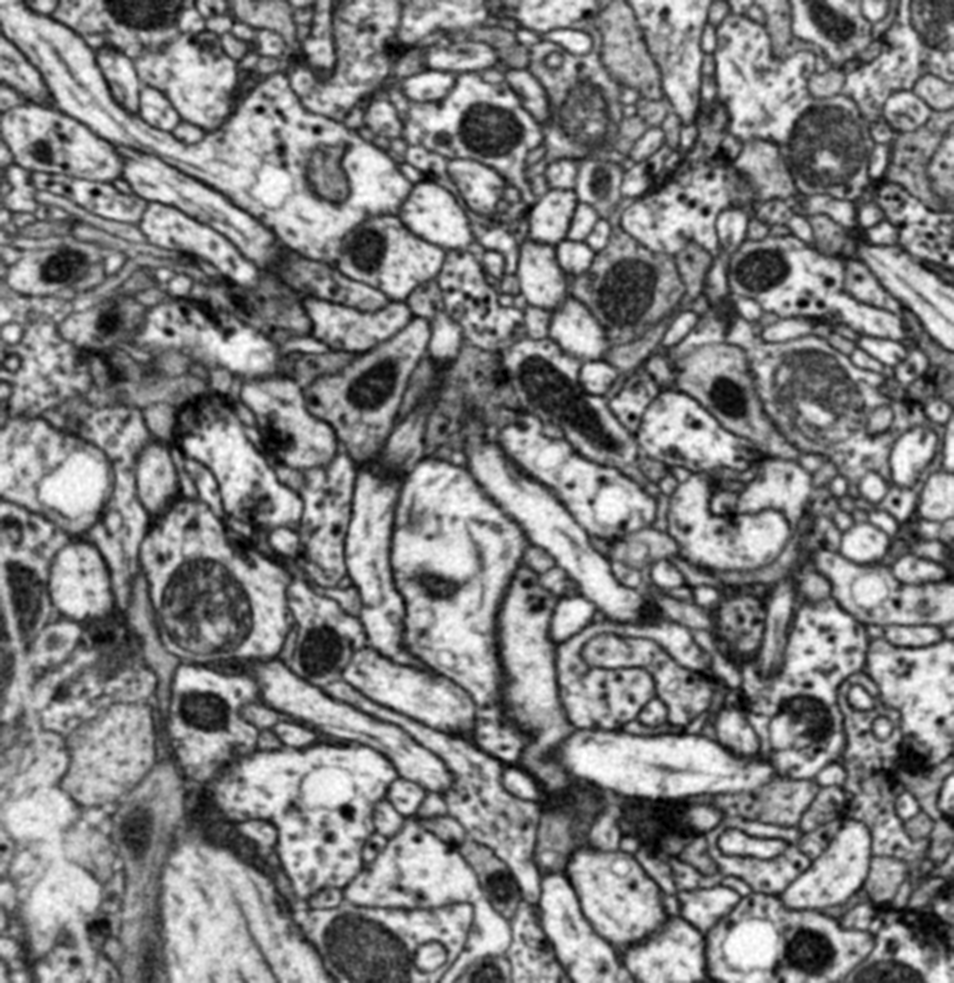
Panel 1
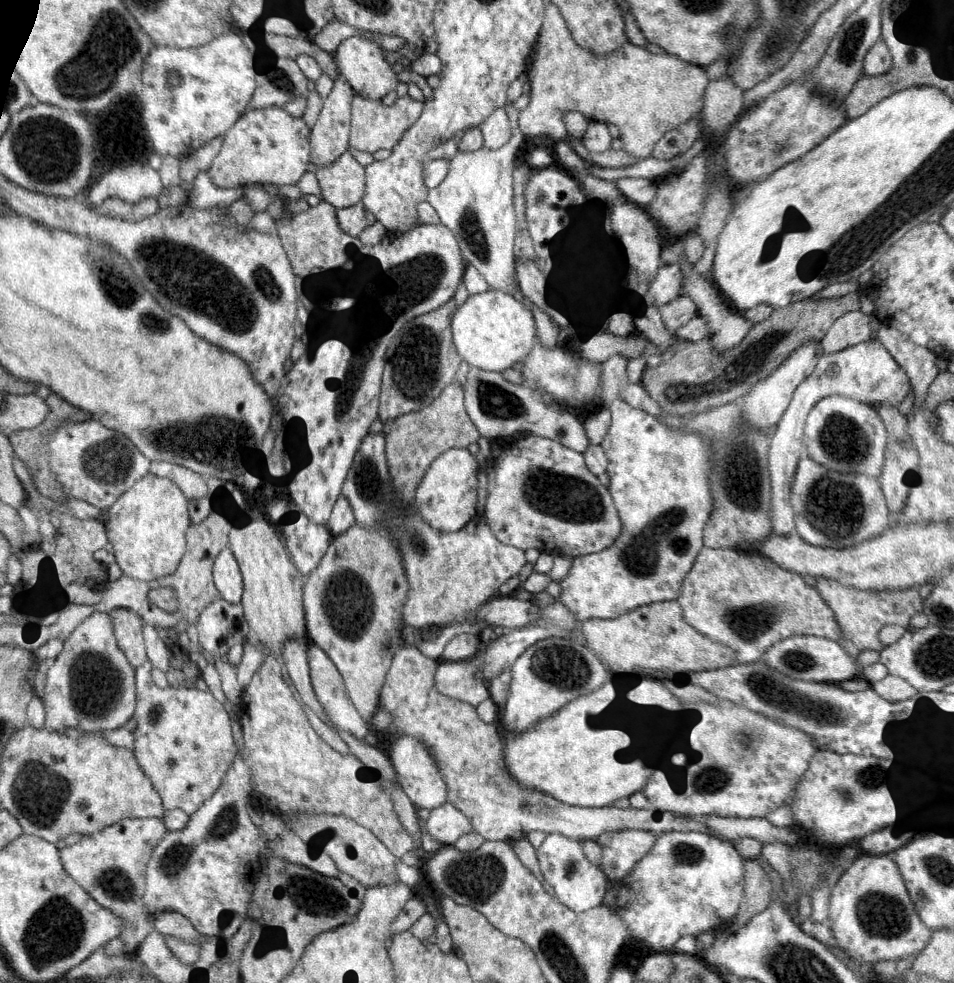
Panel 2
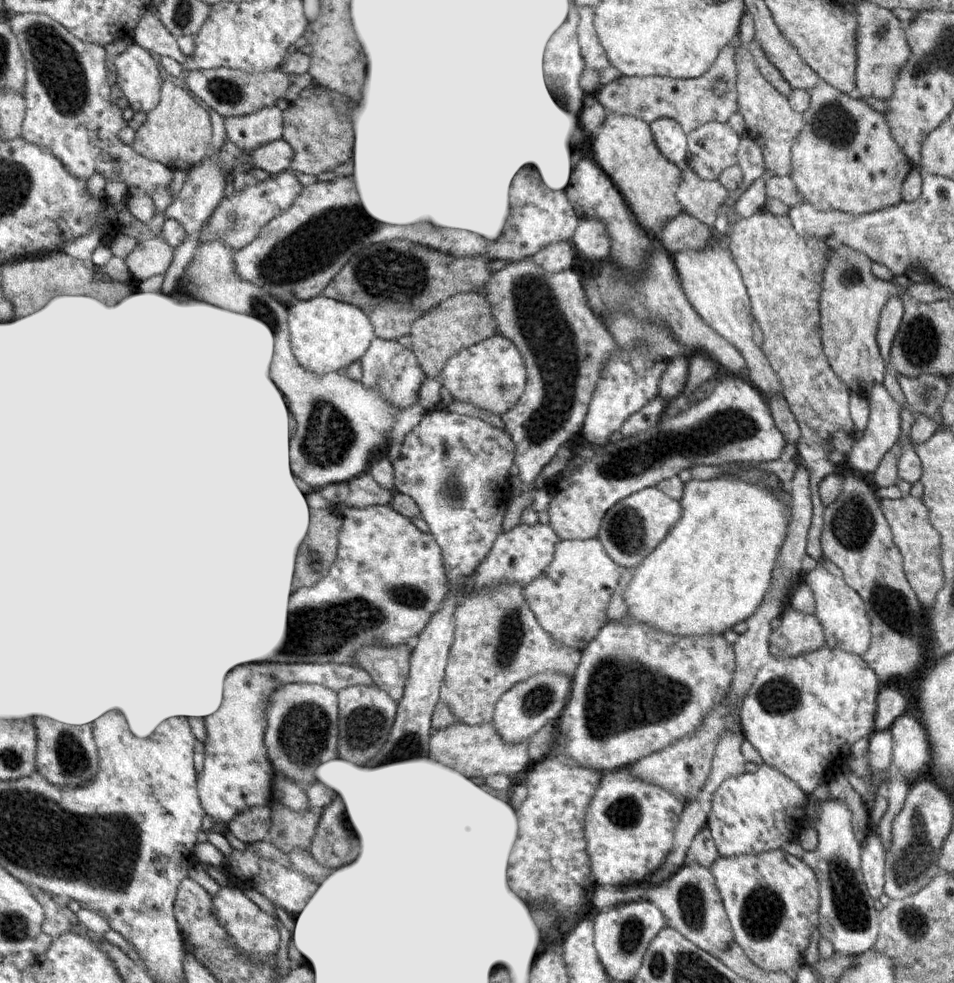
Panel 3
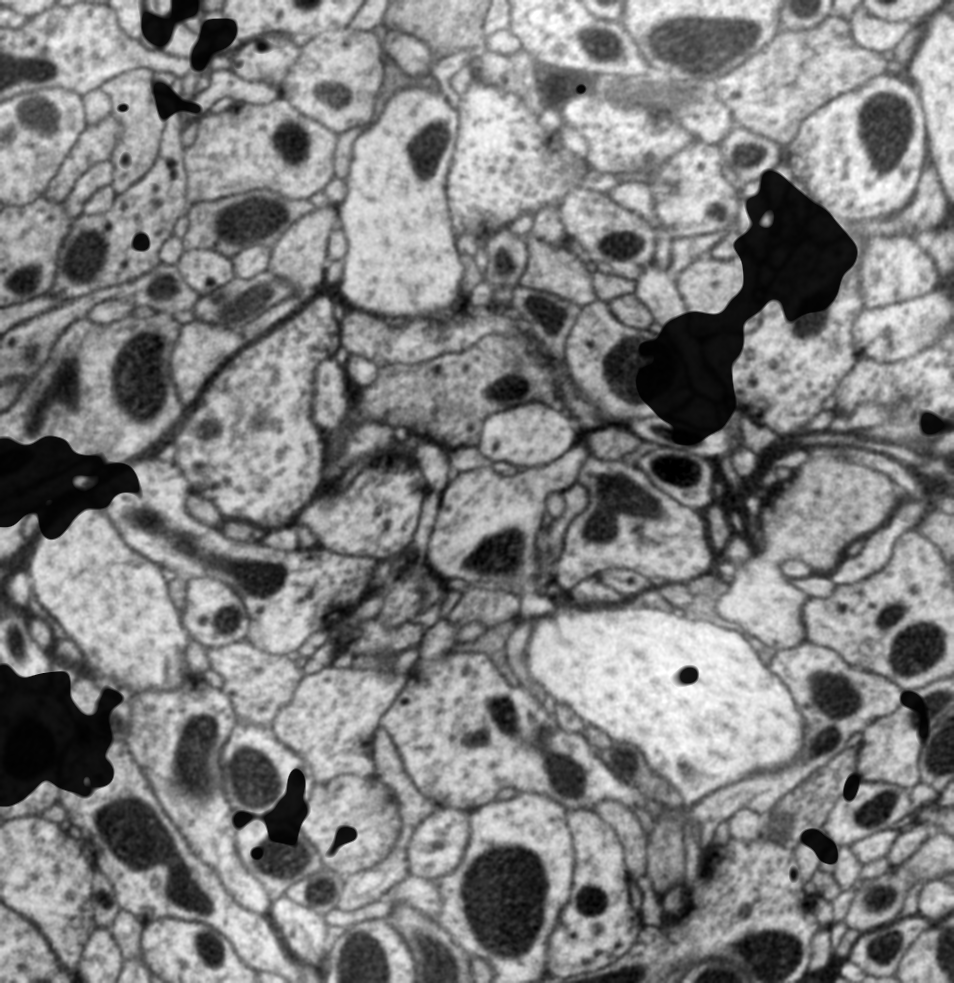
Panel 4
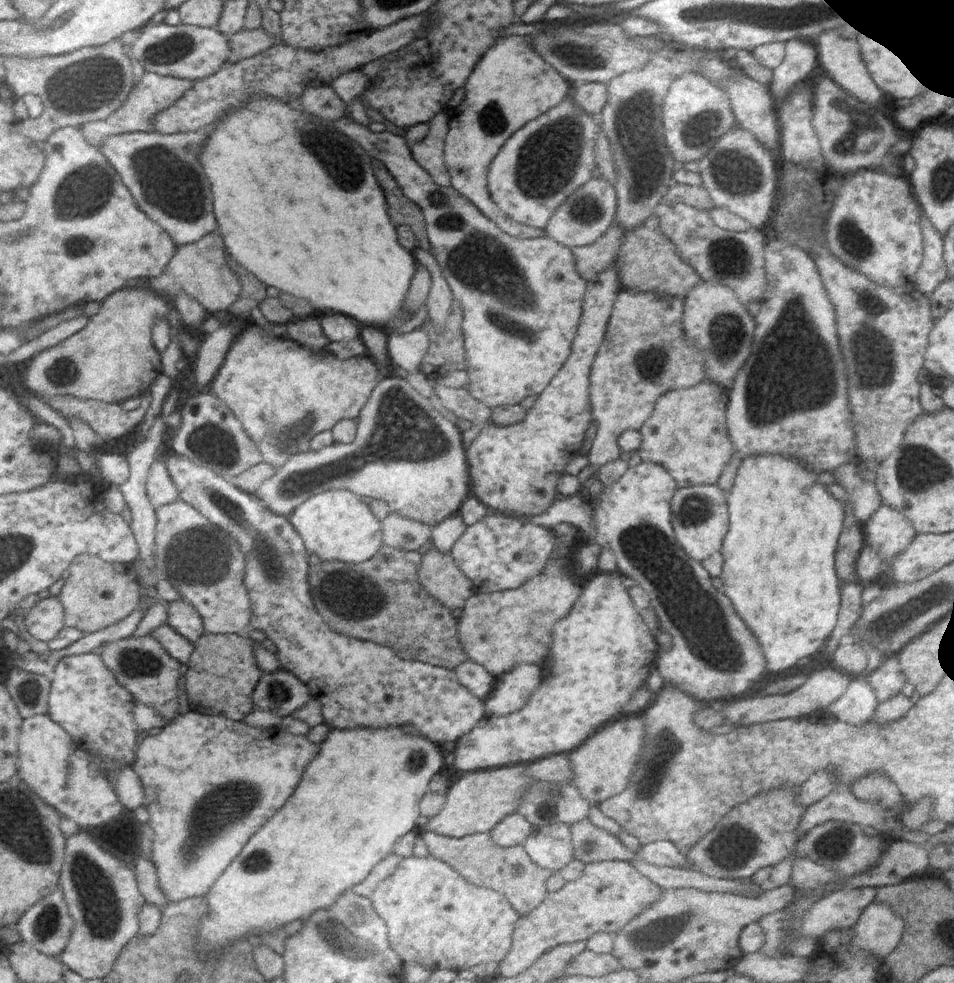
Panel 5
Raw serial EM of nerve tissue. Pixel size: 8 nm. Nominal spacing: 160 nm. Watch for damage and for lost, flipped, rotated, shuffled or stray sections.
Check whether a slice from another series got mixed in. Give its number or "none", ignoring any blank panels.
1

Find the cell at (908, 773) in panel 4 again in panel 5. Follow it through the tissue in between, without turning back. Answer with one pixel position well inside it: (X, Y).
(155, 92)

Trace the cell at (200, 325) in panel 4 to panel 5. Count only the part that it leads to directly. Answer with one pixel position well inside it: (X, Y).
(601, 763)

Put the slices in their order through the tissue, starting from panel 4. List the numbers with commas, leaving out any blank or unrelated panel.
4, 5, 3, 2

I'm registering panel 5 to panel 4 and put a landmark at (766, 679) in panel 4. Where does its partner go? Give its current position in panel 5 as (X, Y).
(227, 218)

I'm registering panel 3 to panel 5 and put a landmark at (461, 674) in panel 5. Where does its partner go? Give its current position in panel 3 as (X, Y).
(527, 253)

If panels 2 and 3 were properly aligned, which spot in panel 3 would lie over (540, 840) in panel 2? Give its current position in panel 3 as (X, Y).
(809, 566)

